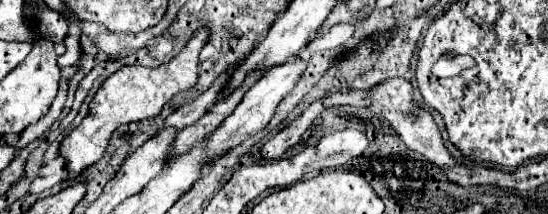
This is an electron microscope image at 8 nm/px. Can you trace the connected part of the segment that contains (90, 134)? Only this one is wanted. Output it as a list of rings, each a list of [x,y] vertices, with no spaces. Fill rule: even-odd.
[[[201,26],[193,32],[191,40],[183,46],[183,50],[175,58],[171,58],[169,62],[165,62],[157,68],[147,68],[147,66],[137,66],[137,64],[123,66],[121,70],[117,70],[115,74],[111,74],[103,82],[103,86],[97,90],[95,98],[89,104],[89,114],[61,142],[59,154],[65,158],[69,180],[77,178],[87,166],[95,164],[103,156],[115,128],[119,128],[121,124],[137,122],[141,118],[157,116],[161,112],[161,108],[175,94],[189,90],[197,84],[197,80],[199,80],[199,54],[201,54],[207,38],[209,38],[209,30],[207,30],[207,26]]]

